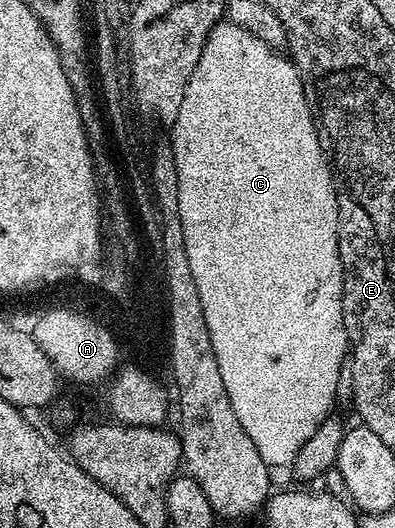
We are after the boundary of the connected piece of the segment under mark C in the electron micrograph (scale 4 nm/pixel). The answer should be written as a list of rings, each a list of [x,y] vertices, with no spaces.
[[[221,23],[212,28],[198,67],[190,75],[186,95],[182,95],[182,107],[178,119],[170,127],[170,140],[174,163],[178,167],[178,211],[181,213],[186,254],[190,261],[191,274],[194,275],[198,289],[228,289],[228,307],[224,319],[220,321],[220,343],[212,345],[218,359],[218,371],[222,371],[222,383],[226,383],[226,395],[230,395],[230,407],[238,415],[238,423],[254,439],[258,455],[270,467],[286,466],[292,463],[299,449],[333,412],[332,400],[336,397],[336,388],[340,385],[340,368],[345,368],[346,354],[350,346],[342,319],[342,295],[344,294],[344,268],[338,255],[338,203],[336,188],[332,182],[332,168],[328,166],[320,140],[316,134],[316,124],[312,122],[312,112],[303,88],[284,89],[280,81],[264,82],[264,73],[260,70],[259,48],[243,49],[239,41],[248,41],[247,30],[231,23]]]

